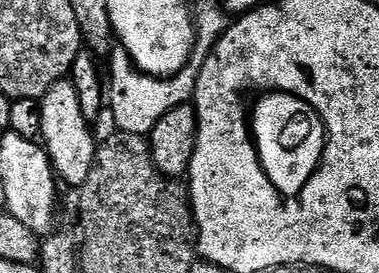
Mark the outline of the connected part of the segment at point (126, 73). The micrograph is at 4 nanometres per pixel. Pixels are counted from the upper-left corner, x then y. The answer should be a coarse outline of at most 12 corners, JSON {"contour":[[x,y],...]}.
{"contour":[[113,58],[107,106],[122,134],[149,135],[198,89],[190,64],[162,80]]}

